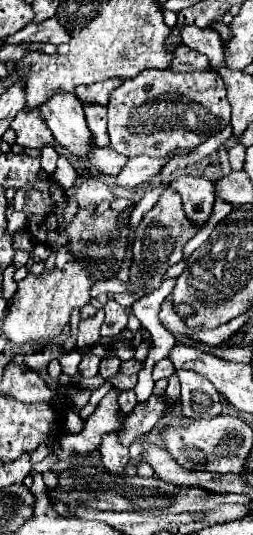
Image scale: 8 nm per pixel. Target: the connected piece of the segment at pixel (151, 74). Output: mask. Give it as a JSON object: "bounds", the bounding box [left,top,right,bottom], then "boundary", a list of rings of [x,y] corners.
{"bounds":[108,70,230,158],"boundary":[[[146,70],[140,76],[126,80],[122,86],[110,92],[108,102],[108,134],[110,146],[134,158],[138,154],[148,154],[152,158],[166,156],[176,148],[196,148],[210,136],[222,132],[230,124],[230,104],[224,92],[224,82],[216,72],[170,72],[170,70]]]}

